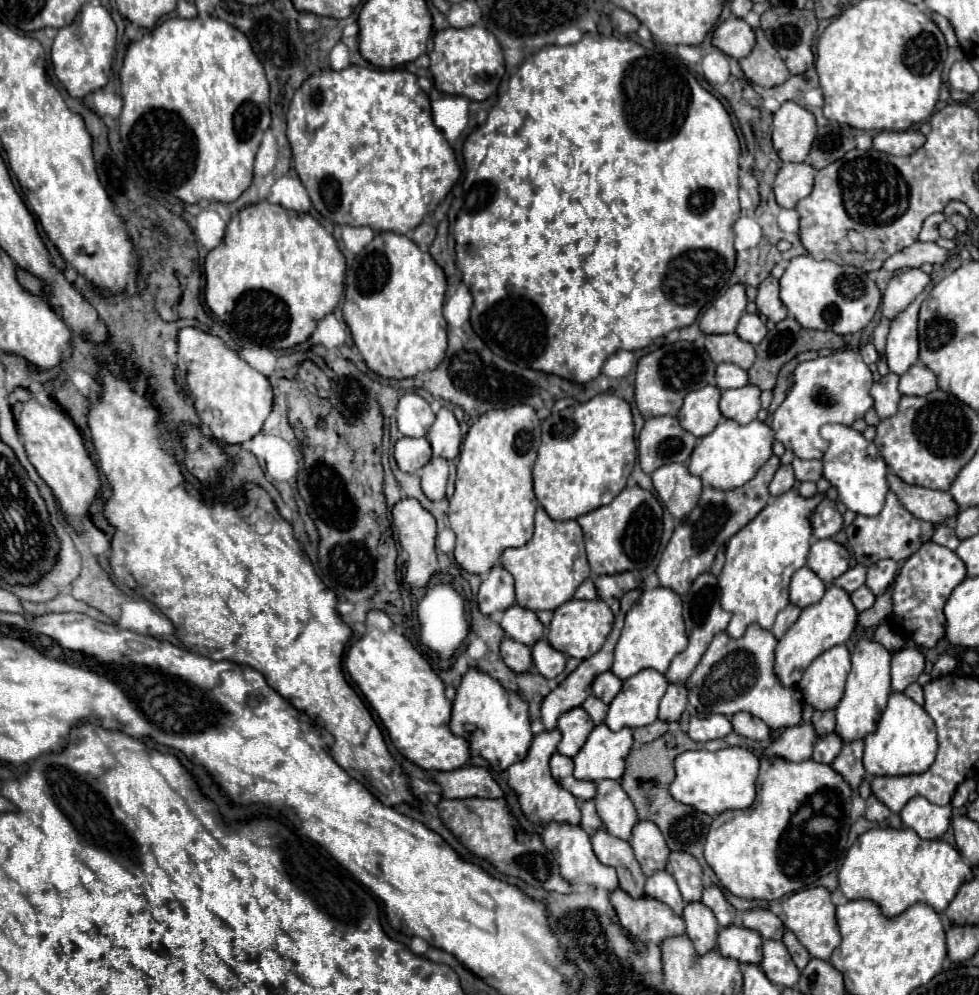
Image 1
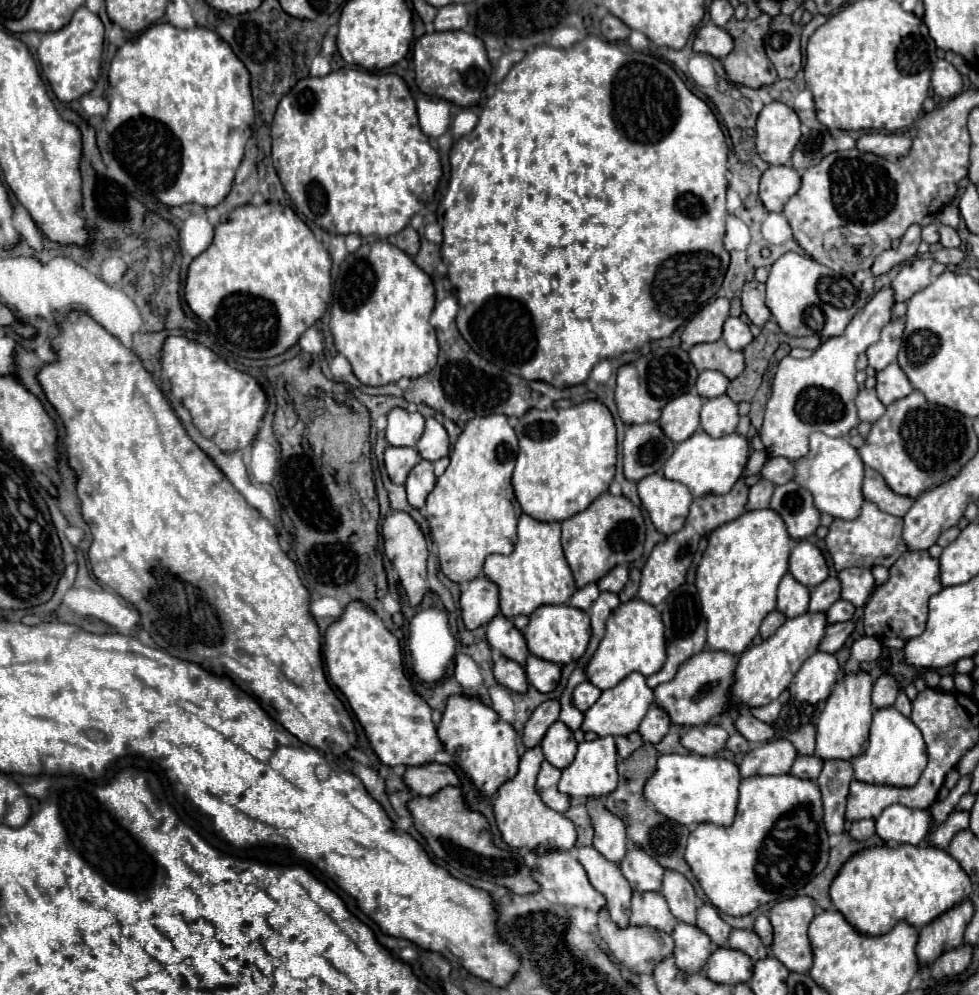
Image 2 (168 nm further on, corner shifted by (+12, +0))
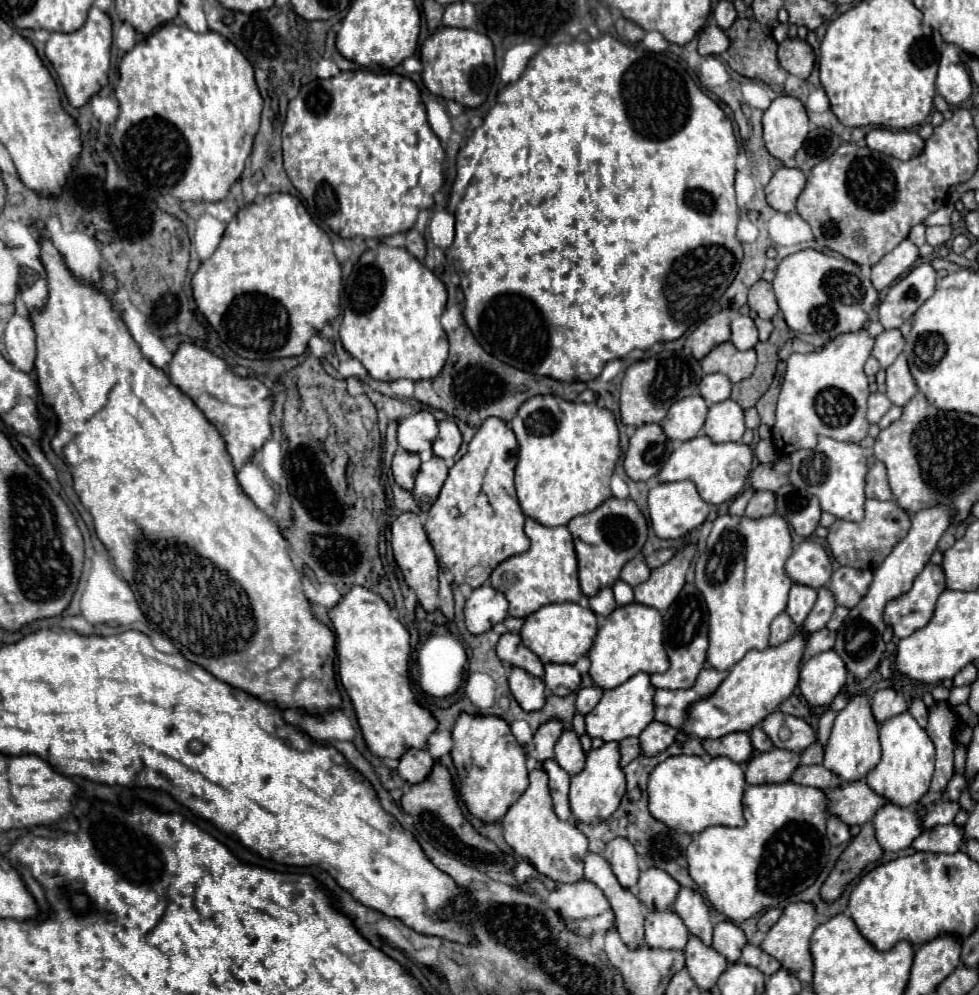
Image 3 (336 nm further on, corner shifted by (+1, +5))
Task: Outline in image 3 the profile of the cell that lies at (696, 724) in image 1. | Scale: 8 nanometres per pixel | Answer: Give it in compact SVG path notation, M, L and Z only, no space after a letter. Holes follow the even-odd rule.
M729 733L721 739L705 739L703 747L711 757L729 757L735 763L749 761L753 753L749 733Z

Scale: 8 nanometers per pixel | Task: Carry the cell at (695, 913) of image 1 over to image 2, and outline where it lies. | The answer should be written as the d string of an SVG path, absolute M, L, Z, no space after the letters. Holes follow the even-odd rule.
M686 922L676 924L672 938L676 942L676 966L684 972L700 972L712 952L710 938L706 938L706 934L702 934L702 930L698 930L696 924L690 926Z

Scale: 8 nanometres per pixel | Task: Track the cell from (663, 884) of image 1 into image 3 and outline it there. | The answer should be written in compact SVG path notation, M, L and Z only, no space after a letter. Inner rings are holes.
M653 911L645 917L645 945L651 949L685 949L689 931L673 911Z

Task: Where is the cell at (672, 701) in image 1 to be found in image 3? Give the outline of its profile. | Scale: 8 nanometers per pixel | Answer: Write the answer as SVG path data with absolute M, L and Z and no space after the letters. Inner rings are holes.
M653 721L649 723L643 733L639 735L639 745L641 745L641 753L647 755L647 757L653 757L653 755L659 755L661 751L665 751L673 741L675 741L675 735L677 735L677 729L669 727L669 725L663 725L659 721Z

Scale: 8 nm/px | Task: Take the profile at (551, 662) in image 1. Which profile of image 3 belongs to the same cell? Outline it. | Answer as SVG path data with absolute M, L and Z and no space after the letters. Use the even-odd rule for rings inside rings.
M549 663L545 665L545 677L543 677L547 689L553 695L569 695L573 691L579 689L581 683L581 675L573 665L557 665L557 663Z

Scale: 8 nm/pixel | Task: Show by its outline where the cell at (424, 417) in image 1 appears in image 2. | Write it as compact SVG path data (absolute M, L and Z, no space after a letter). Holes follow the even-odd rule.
M392 408L388 414L386 440L390 446L416 446L424 432L424 418L420 412L408 412L404 408Z

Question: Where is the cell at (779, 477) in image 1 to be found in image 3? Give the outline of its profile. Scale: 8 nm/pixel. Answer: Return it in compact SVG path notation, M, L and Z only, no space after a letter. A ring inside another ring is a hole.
M757 491L751 497L745 515L749 519L761 519L761 517L773 515L773 511L775 511L775 495L771 491Z

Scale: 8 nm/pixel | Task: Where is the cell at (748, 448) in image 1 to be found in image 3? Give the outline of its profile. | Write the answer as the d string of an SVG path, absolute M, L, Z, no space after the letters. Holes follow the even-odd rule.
M699 435L691 441L681 443L669 457L669 461L663 465L661 473L657 475L659 483L673 483L673 481L693 481L701 499L719 505L723 501L735 499L749 477L753 461L753 451L749 445L743 443L713 443L709 437Z

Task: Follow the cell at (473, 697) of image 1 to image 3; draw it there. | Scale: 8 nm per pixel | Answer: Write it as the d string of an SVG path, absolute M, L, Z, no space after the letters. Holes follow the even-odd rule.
M461 713L453 727L451 757L459 777L459 795L469 813L483 823L499 821L529 785L525 769L525 749L513 737L509 723L501 717L473 717Z

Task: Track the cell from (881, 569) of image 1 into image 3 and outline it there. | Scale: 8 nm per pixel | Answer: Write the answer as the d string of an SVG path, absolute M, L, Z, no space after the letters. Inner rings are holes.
M839 567L837 571L833 571L833 575L825 587L833 593L837 605L851 609L867 593L871 579L873 579L873 573L867 569Z

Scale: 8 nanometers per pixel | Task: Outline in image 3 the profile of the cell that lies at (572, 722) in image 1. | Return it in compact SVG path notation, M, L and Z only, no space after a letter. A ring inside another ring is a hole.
M563 731L555 745L555 761L569 775L577 775L585 767L585 753L575 731Z

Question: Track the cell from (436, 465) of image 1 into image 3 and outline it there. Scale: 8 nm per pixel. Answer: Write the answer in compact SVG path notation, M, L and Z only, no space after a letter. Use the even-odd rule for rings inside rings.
M431 457L429 461L421 463L421 469L415 477L413 497L423 513L427 513L435 503L445 479L447 479L447 465L441 457Z

